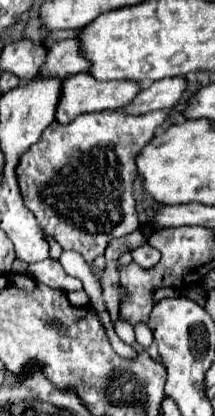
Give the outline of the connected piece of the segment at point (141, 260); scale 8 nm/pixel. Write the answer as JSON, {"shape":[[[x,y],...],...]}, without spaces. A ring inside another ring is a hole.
{"shape":[[[143,244],[141,248],[133,250],[133,262],[137,262],[143,268],[153,268],[159,262],[159,258],[161,258],[161,254],[155,248],[151,248],[149,244]]]}

